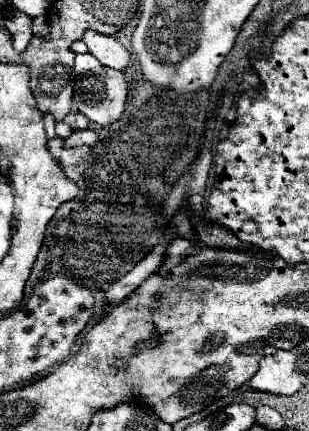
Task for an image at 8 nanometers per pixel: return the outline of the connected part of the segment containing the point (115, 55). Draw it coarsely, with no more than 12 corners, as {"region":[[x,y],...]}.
{"region":[[86,31],[82,39],[106,67],[124,71],[130,51],[116,37]]}

